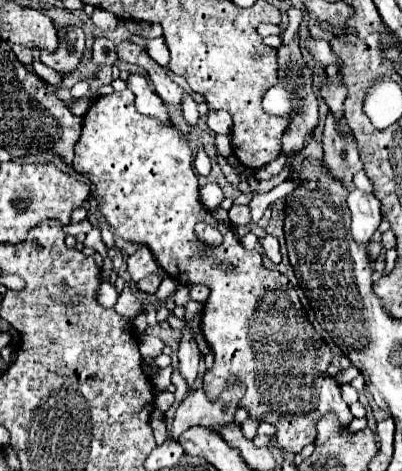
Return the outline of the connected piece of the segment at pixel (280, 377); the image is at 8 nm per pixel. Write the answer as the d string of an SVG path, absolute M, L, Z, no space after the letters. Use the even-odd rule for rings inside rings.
M129 89L101 95L93 101L83 117L83 133L75 145L73 169L85 173L95 185L93 197L99 203L99 211L121 239L147 245L159 265L179 283L209 285L211 295L203 307L201 329L215 355L213 367L203 377L203 389L211 399L215 399L227 383L233 383L235 379L243 381L247 391L239 405L249 409L251 417L261 421L265 419L267 423L275 425L277 443L289 453L301 453L305 445L315 441L315 423L323 413L335 411L341 425L349 425L353 421L349 405L341 399L339 383L325 373L333 361L333 353L321 335L311 327L289 279L279 271L265 269L261 255L257 251L247 251L237 239L233 227L219 223L201 205L197 177L191 167L191 149L179 129L165 127L157 119L141 115L135 109L135 97ZM199 221L211 223L215 229L219 229L223 235L221 247L209 249L197 241L193 229Z

